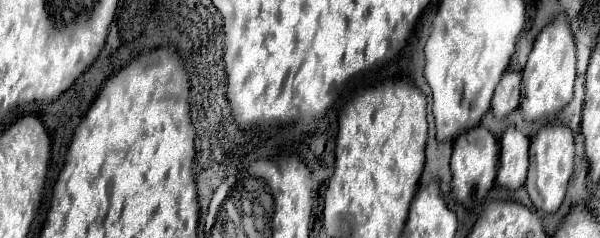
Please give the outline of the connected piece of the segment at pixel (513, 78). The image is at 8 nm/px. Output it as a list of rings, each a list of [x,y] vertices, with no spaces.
[[[505,71],[493,101],[491,101],[491,111],[495,115],[495,119],[505,119],[509,113],[513,113],[519,105],[519,93],[521,93],[521,73],[519,71]]]

